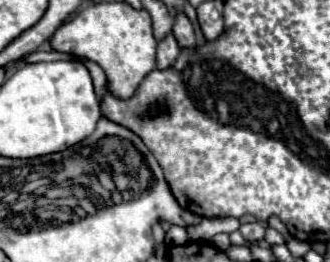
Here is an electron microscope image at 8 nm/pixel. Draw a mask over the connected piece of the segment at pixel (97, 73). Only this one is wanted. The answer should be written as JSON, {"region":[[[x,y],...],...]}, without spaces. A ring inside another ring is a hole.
{"region":[[[84,62],[84,64],[88,66],[88,70],[90,70],[90,74],[92,74],[92,80],[94,80],[94,88],[96,88],[98,98],[102,98],[102,86],[106,84],[106,74],[104,74],[104,70],[102,70],[98,64],[94,64],[94,62]]]}

